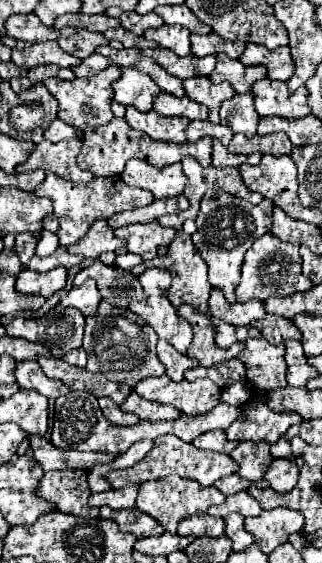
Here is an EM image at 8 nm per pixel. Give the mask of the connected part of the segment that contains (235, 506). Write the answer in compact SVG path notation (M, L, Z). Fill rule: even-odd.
M240 491L232 497L226 497L226 501L218 507L210 507L208 515L214 517L228 517L230 513L240 513L244 517L256 517L262 511L262 507L258 505L258 501L254 501L254 497L250 497L250 493Z

